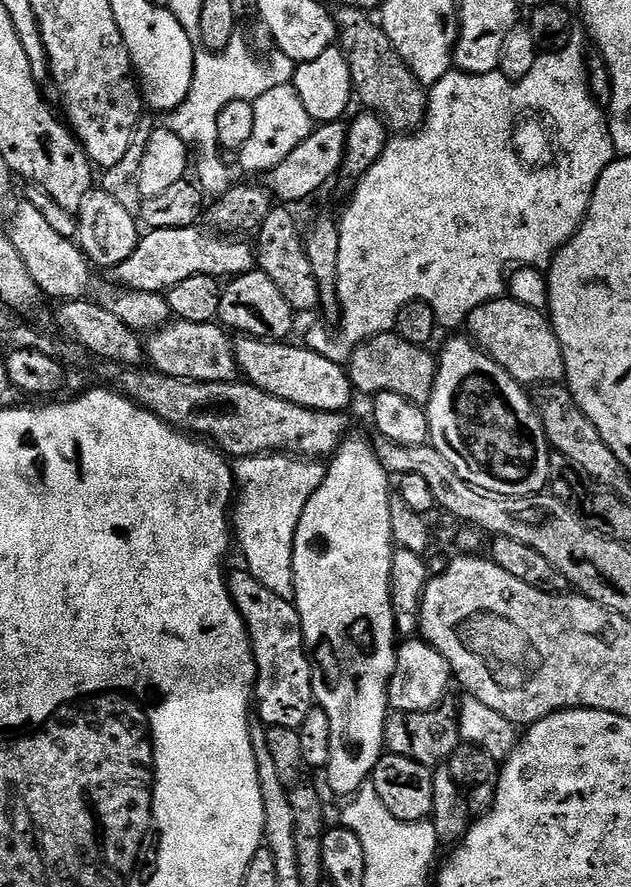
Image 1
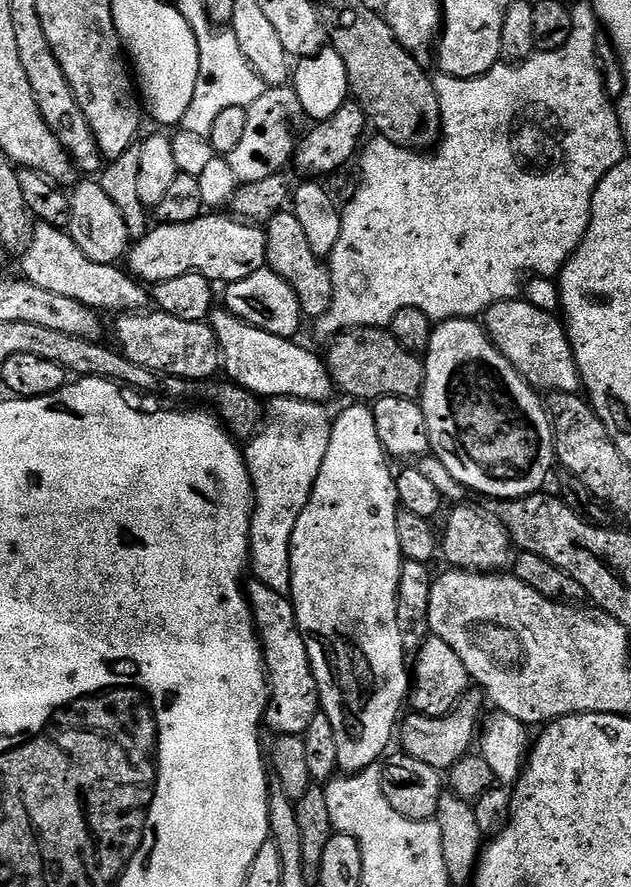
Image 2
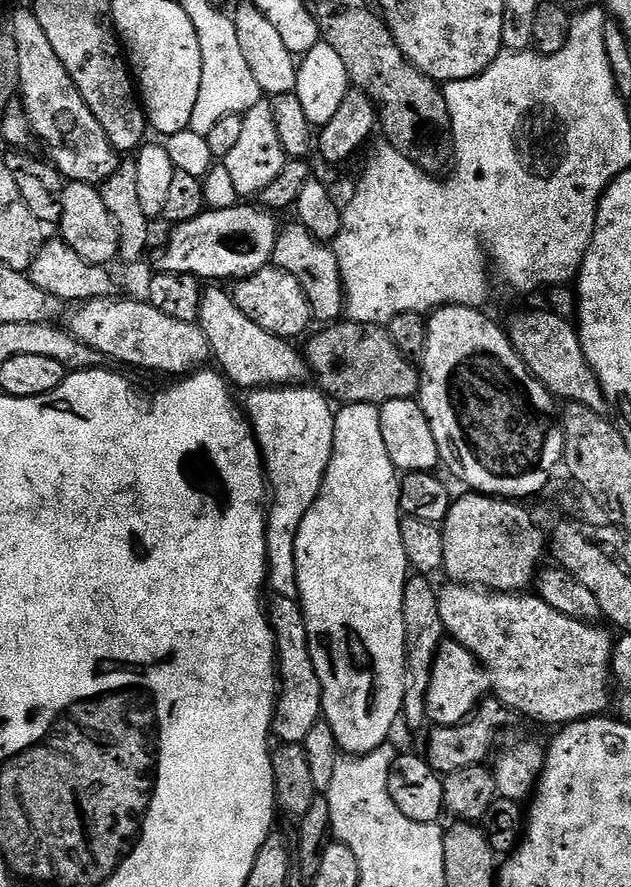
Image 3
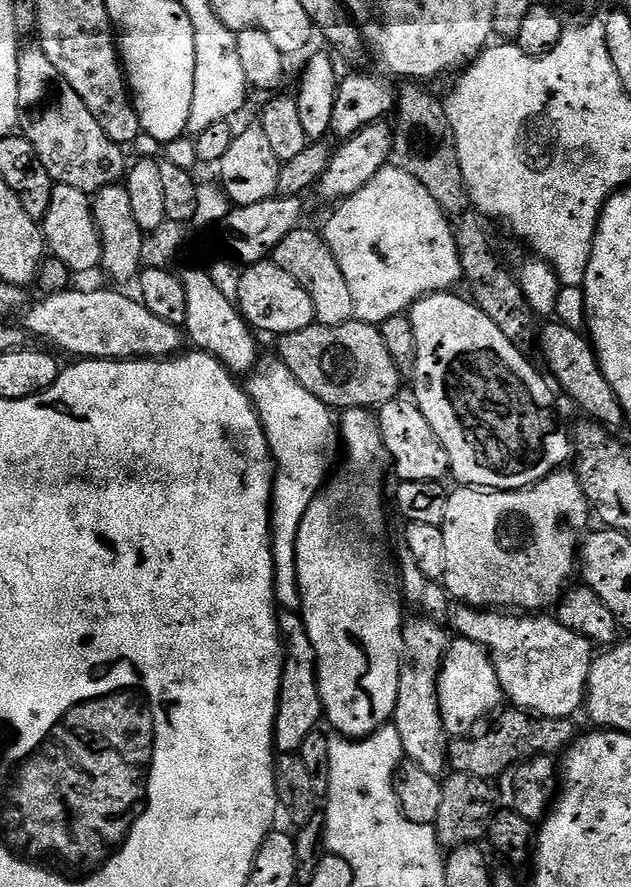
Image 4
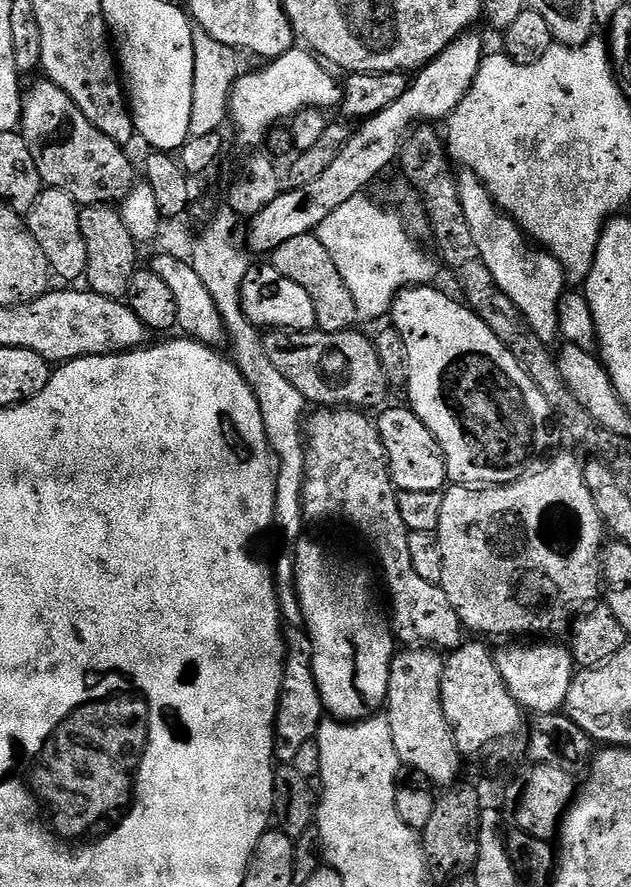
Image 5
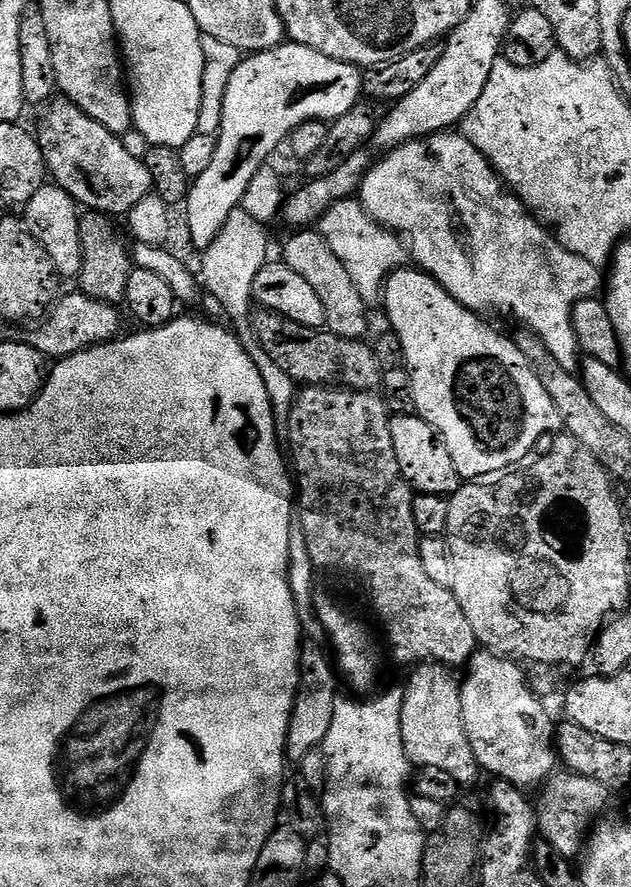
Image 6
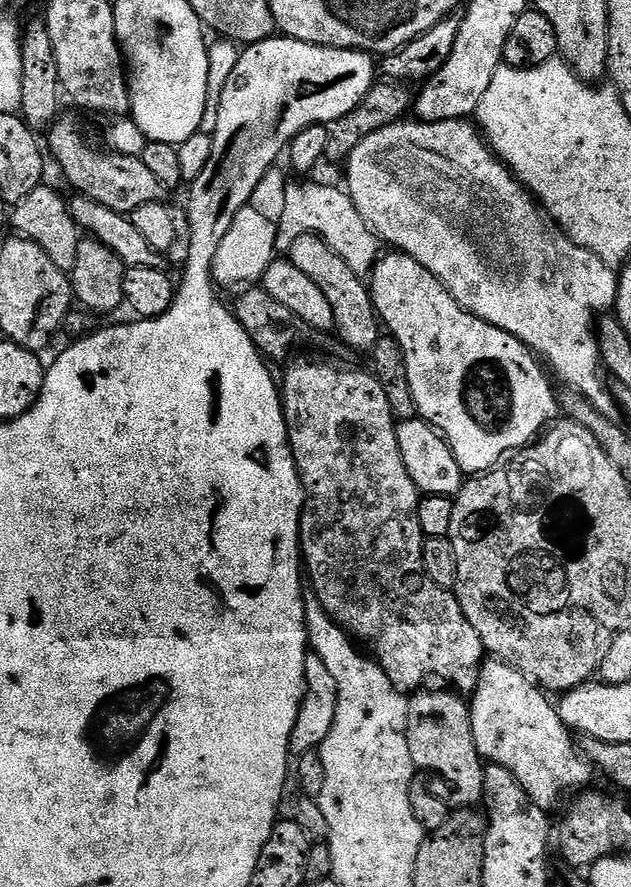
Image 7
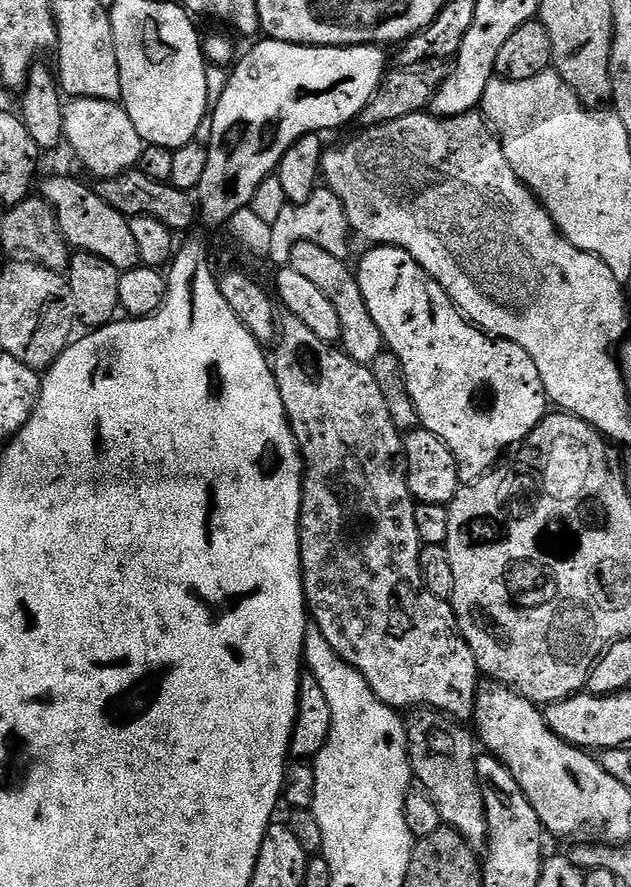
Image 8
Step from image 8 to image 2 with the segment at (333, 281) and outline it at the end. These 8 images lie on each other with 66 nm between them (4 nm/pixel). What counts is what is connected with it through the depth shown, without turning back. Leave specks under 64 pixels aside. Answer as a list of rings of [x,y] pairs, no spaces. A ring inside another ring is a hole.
[[[292,210],[274,214],[266,225],[267,267],[274,269],[277,274],[292,287],[298,296],[301,313],[305,317],[319,318],[325,316],[332,305],[332,273],[329,265],[310,250],[309,240],[306,239],[301,223]]]

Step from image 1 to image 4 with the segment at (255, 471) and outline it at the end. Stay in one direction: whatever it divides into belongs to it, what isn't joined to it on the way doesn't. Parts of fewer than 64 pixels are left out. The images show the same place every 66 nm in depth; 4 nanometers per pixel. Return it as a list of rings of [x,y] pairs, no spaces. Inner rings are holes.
[[[279,358],[261,359],[247,380],[246,391],[256,405],[256,413],[260,415],[260,425],[268,439],[268,449],[274,461],[271,510],[276,602],[281,609],[296,610],[301,607],[296,561],[298,526],[302,526],[302,518],[306,510],[310,510],[310,502],[321,495],[326,484],[324,451],[328,448],[328,439],[334,436],[334,412],[321,400],[314,398],[314,394],[310,394],[310,390],[306,390],[306,386],[302,386],[294,374],[290,374]]]

